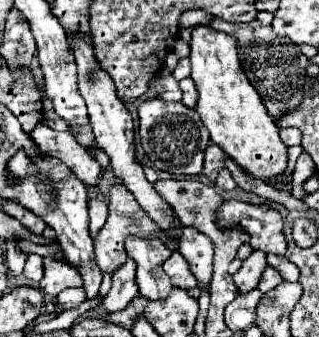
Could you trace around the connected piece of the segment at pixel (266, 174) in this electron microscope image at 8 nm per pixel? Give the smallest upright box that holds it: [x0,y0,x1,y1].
[189,25,287,181]

